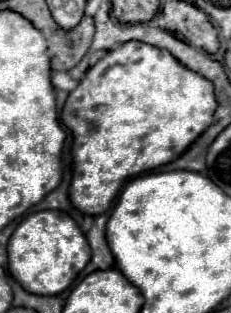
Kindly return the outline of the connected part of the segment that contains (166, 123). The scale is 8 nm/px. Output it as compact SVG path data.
M127 41L109 51L85 73L61 111L61 121L74 138L69 197L75 209L85 215L105 213L127 177L177 159L211 125L215 109L213 83L181 65L167 49Z

